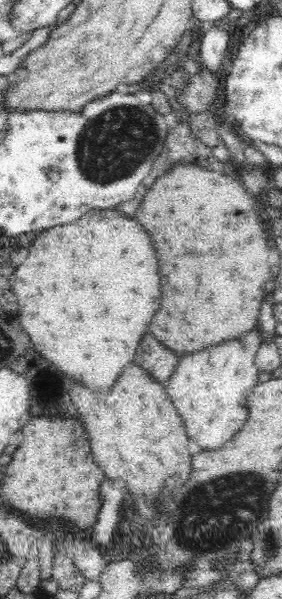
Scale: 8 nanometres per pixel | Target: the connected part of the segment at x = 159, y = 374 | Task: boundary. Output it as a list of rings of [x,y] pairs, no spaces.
[[[256,330],[240,340],[184,356],[178,364],[178,356],[148,334],[138,346],[136,364],[148,370],[152,379],[165,386],[166,394],[181,416],[187,435],[202,450],[216,450],[232,440],[247,423],[249,396],[257,385],[259,375],[254,360],[264,339],[265,337]]]

